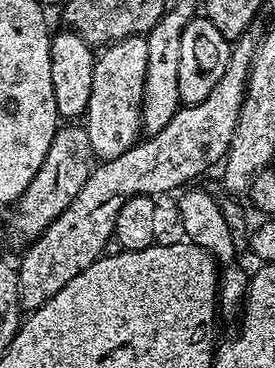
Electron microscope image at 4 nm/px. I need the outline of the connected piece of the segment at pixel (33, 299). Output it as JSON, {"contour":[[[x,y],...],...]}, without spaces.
{"contour":[[[252,32],[235,39],[226,72],[222,72],[222,78],[214,84],[210,96],[206,96],[202,104],[181,105],[174,120],[170,120],[162,132],[137,141],[135,146],[122,152],[122,156],[101,161],[93,169],[78,196],[74,196],[68,207],[34,239],[24,259],[18,262],[18,292],[25,311],[36,310],[46,304],[46,300],[58,296],[78,272],[90,268],[90,264],[101,258],[106,250],[104,245],[113,241],[116,217],[126,200],[135,194],[161,196],[171,190],[179,191],[195,183],[192,181],[199,174],[206,173],[227,155],[257,45],[257,35]]]}

